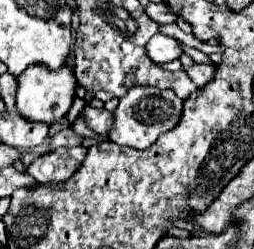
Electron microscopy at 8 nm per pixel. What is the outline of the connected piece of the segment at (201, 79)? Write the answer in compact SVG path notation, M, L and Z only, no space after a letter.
M193 63L191 67L187 67L187 69L183 69L185 73L187 73L187 77L197 85L197 87L201 87L201 85L207 85L211 79L213 79L213 65L203 65L203 63Z

